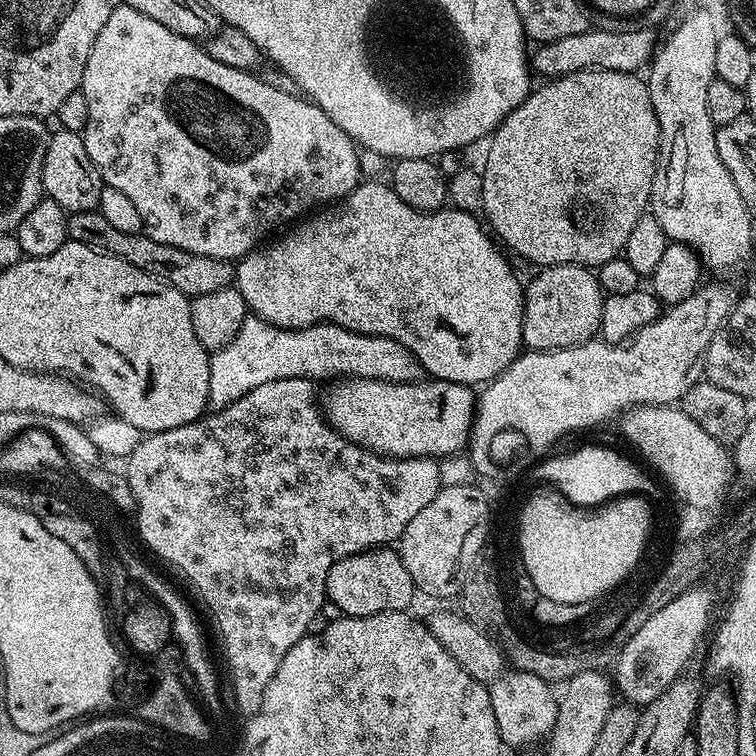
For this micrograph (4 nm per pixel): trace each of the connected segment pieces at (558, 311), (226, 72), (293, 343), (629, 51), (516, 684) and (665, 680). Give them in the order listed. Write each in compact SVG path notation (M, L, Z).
M550 264L539 269L540 272L532 281L527 281L524 288L524 313L522 314L522 338L524 344L529 349L538 352L557 352L559 348L573 348L579 344L587 344L589 340L593 339L599 333L600 323L602 322L602 306L604 305L604 297L606 295L603 288L600 286L597 273L591 268L585 268L583 264Z
M126 2L117 3L106 26L102 26L98 38L94 38L94 50L90 50L90 58L86 58L86 70L80 83L86 106L90 109L90 118L86 118L82 133L86 150L90 154L90 162L94 162L105 185L130 198L142 217L144 235L154 238L154 242L178 246L190 254L235 262L261 242L267 241L279 224L291 225L305 214L347 196L361 183L360 155L354 141L317 104L299 95L291 96L258 77L259 75L234 70L234 66L218 62L197 41L188 40L182 34L174 34L174 30L166 30L166 26L154 22L154 18L146 18L146 14L138 14L138 10L134 10Z
M249 314L236 337L211 353L208 408L215 410L233 404L238 398L250 394L254 386L262 386L278 378L299 376L316 382L320 382L323 376L336 376L332 378L389 380L410 384L421 379L422 369L406 346L390 338L362 334L327 322L305 328L279 328Z
M593 27L582 34L574 34L570 38L562 38L558 42L541 44L530 56L530 64L544 75L544 78L565 76L571 72L587 72L599 70L602 72L639 73L640 67L650 60L653 33L647 27L632 28L629 32L607 32L604 28Z
M505 671L488 688L490 706L494 706L494 722L498 722L501 745L528 748L531 744L547 741L556 726L557 693L547 680L529 672Z
M697 581L656 611L617 653L614 662L614 684L627 703L640 708L647 707L647 704L660 697L681 677L681 671L693 656L708 628L710 614L714 608L714 590L705 582Z

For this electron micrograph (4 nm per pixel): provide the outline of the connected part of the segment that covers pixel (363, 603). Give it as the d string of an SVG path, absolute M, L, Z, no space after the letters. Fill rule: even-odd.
M388 546L355 552L330 566L324 587L326 599L334 602L343 615L369 616L379 612L402 612L411 609L414 585L399 551Z

